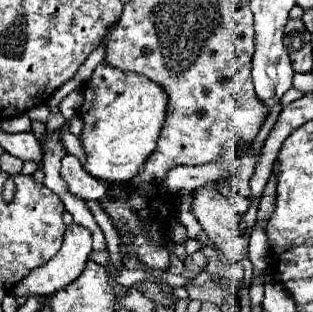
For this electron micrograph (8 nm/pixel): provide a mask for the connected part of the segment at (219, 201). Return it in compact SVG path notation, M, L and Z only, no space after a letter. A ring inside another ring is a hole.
M213 182L195 190L191 210L207 232L209 240L231 264L247 258L249 236L245 230L241 230L235 206L223 194L219 194Z

